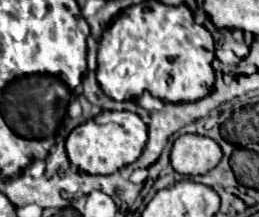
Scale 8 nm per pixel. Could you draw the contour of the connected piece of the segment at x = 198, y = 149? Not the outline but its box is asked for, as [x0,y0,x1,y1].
[172,135,222,175]

